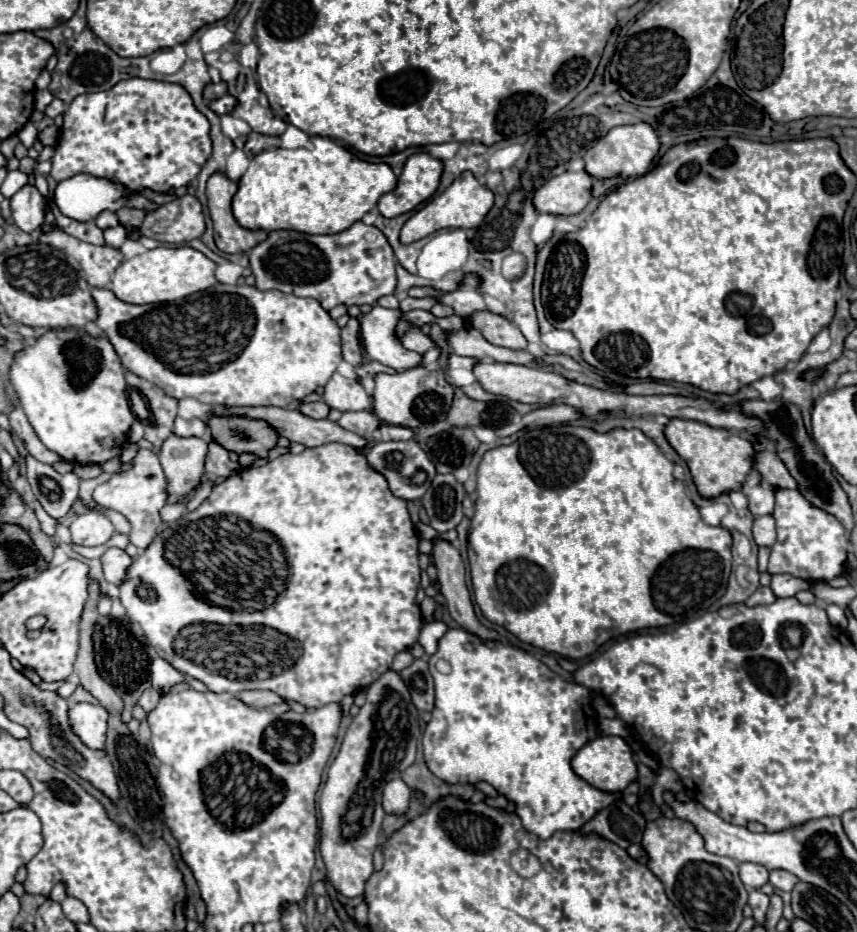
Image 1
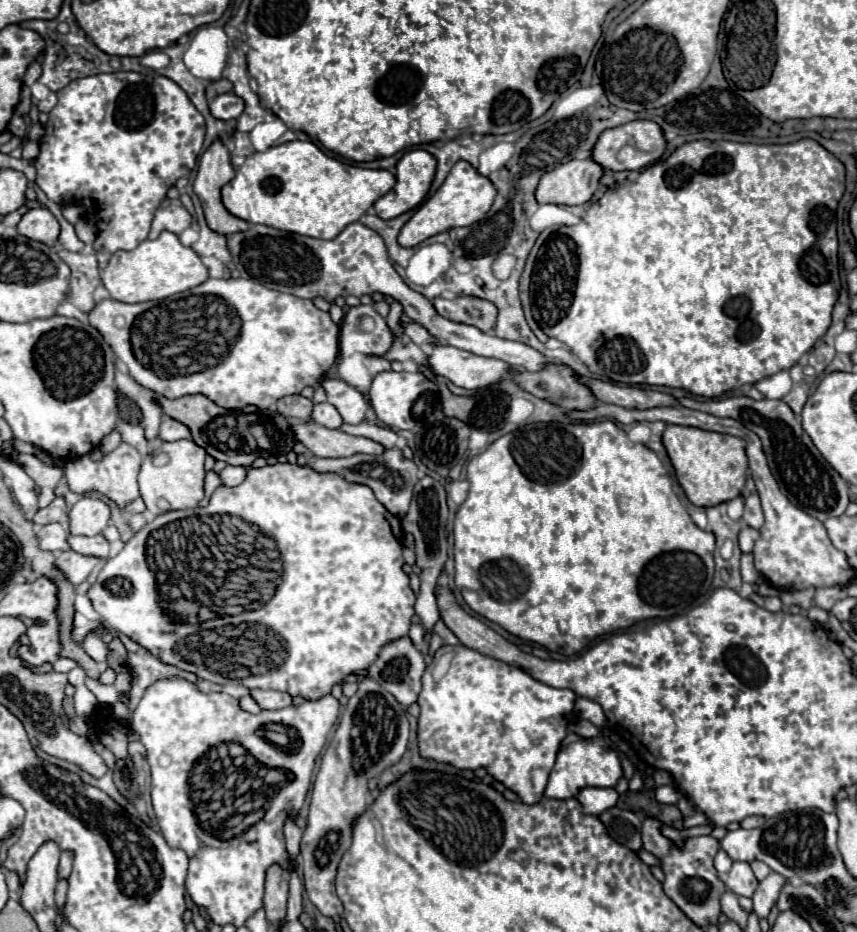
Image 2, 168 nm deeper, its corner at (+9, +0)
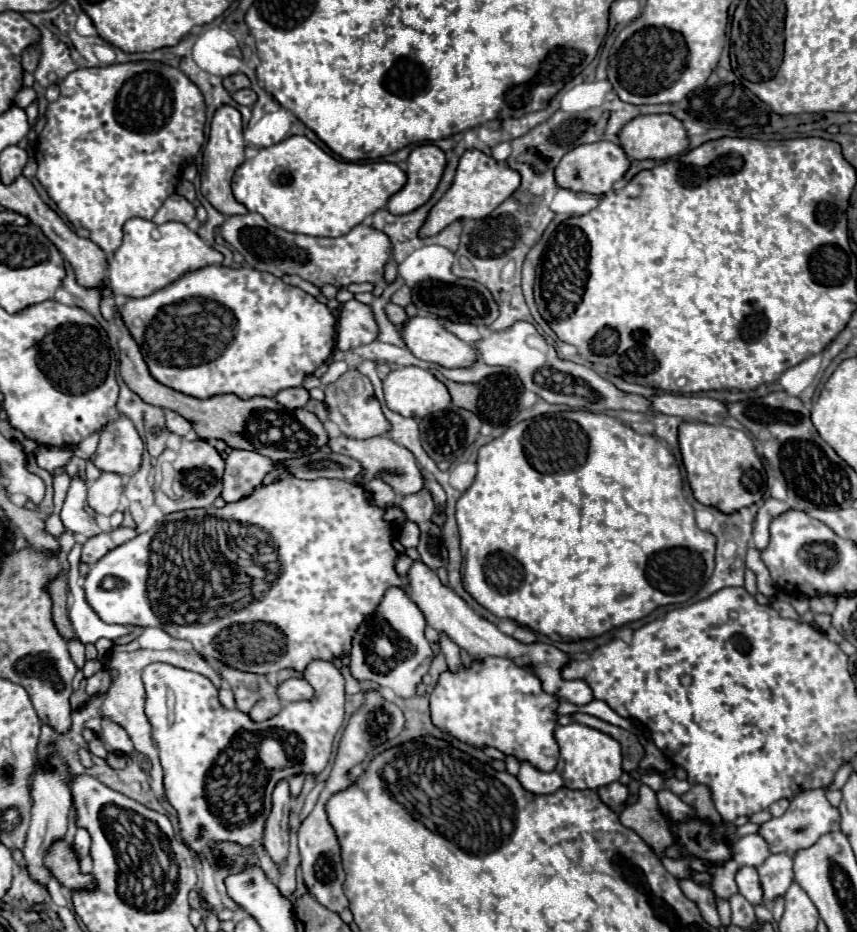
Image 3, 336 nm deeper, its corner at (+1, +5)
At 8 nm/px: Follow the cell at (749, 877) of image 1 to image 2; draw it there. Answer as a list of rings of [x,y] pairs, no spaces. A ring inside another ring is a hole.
[[[733,862],[733,868],[729,870],[725,884],[737,896],[753,896],[755,888],[757,888],[757,878],[755,878],[749,864]]]

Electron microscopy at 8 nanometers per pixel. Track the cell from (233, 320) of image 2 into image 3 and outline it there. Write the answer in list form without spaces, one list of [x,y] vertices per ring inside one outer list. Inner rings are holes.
[[[207,265],[189,271],[153,295],[127,299],[127,303],[121,305],[121,315],[131,335],[135,335],[151,375],[155,375],[159,383],[197,399],[225,393],[241,399],[255,395],[275,397],[281,389],[301,387],[303,379],[327,361],[335,347],[335,315],[327,305],[303,289],[251,267]]]

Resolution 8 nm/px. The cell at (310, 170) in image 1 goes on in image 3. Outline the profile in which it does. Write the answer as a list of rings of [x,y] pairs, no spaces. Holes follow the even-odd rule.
[[[293,135],[259,149],[253,159],[239,165],[233,175],[233,195],[273,227],[305,235],[341,237],[361,225],[365,217],[383,209],[389,197],[401,191],[405,183],[407,175],[395,163],[341,161],[307,137]]]

